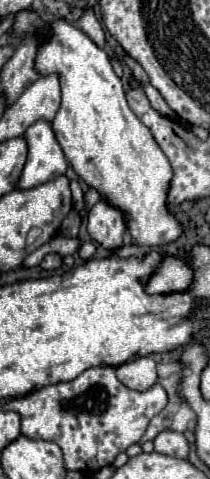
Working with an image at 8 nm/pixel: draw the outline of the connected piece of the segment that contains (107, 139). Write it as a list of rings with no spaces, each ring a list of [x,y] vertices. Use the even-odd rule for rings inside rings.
[[[63,19],[51,27],[53,35],[41,45],[35,67],[41,75],[59,73],[61,107],[51,125],[67,161],[87,187],[93,187],[105,203],[123,213],[133,245],[161,253],[161,261],[145,283],[145,291],[149,295],[185,293],[193,283],[193,269],[181,257],[165,251],[165,245],[183,235],[183,225],[169,211],[167,203],[173,169],[165,153],[151,137],[151,131],[131,113],[123,83],[115,75],[107,53],[81,29]]]

